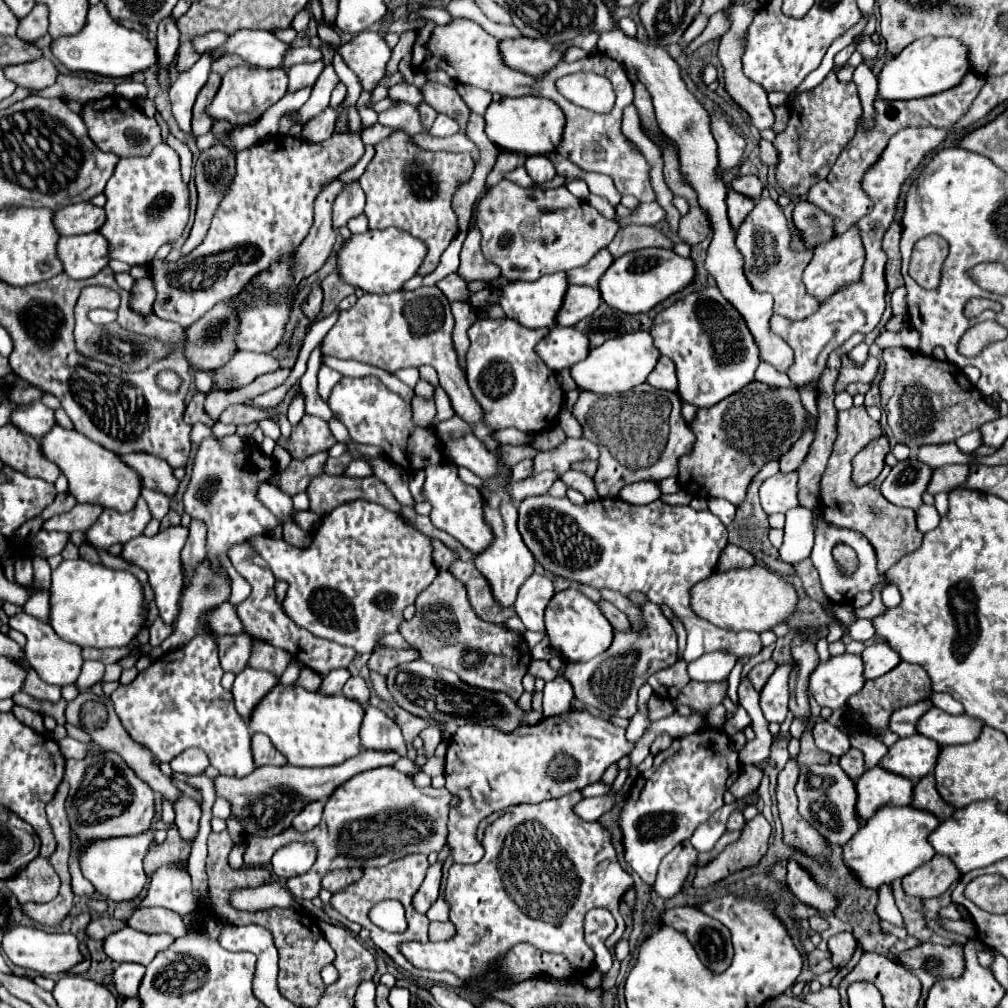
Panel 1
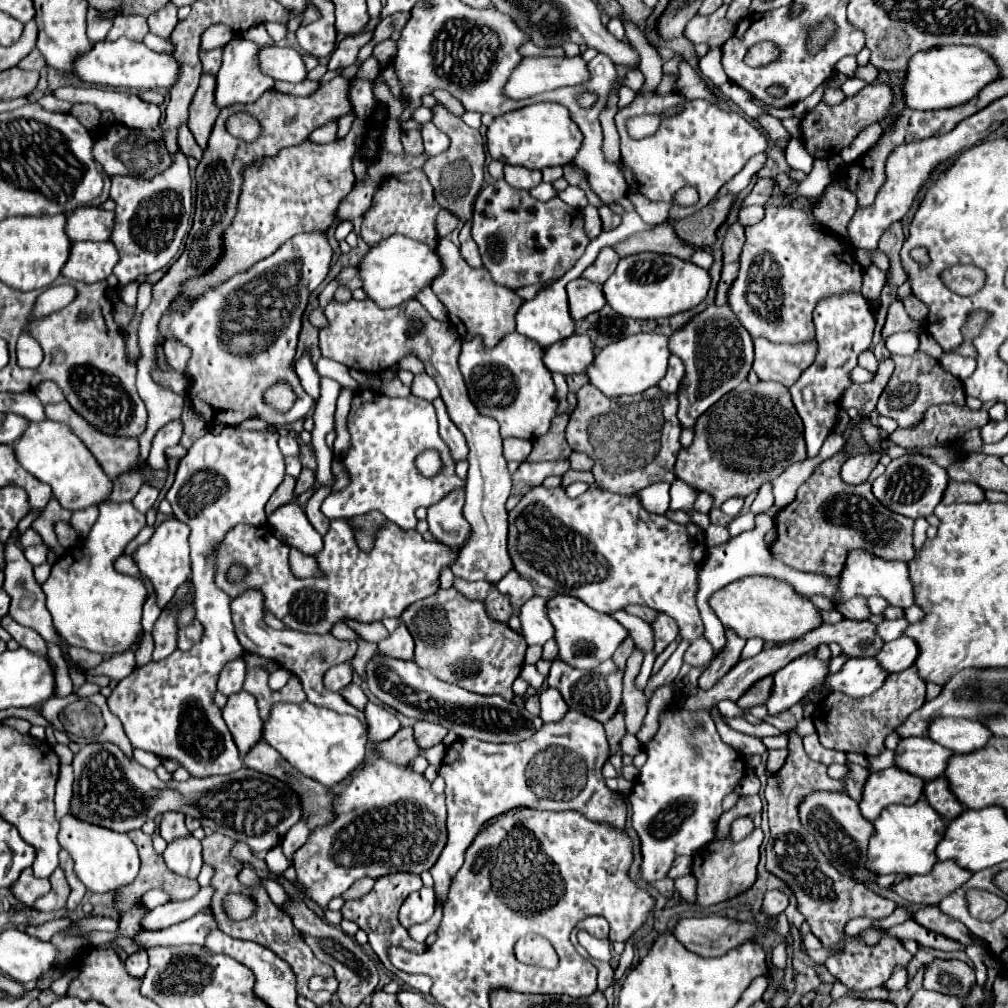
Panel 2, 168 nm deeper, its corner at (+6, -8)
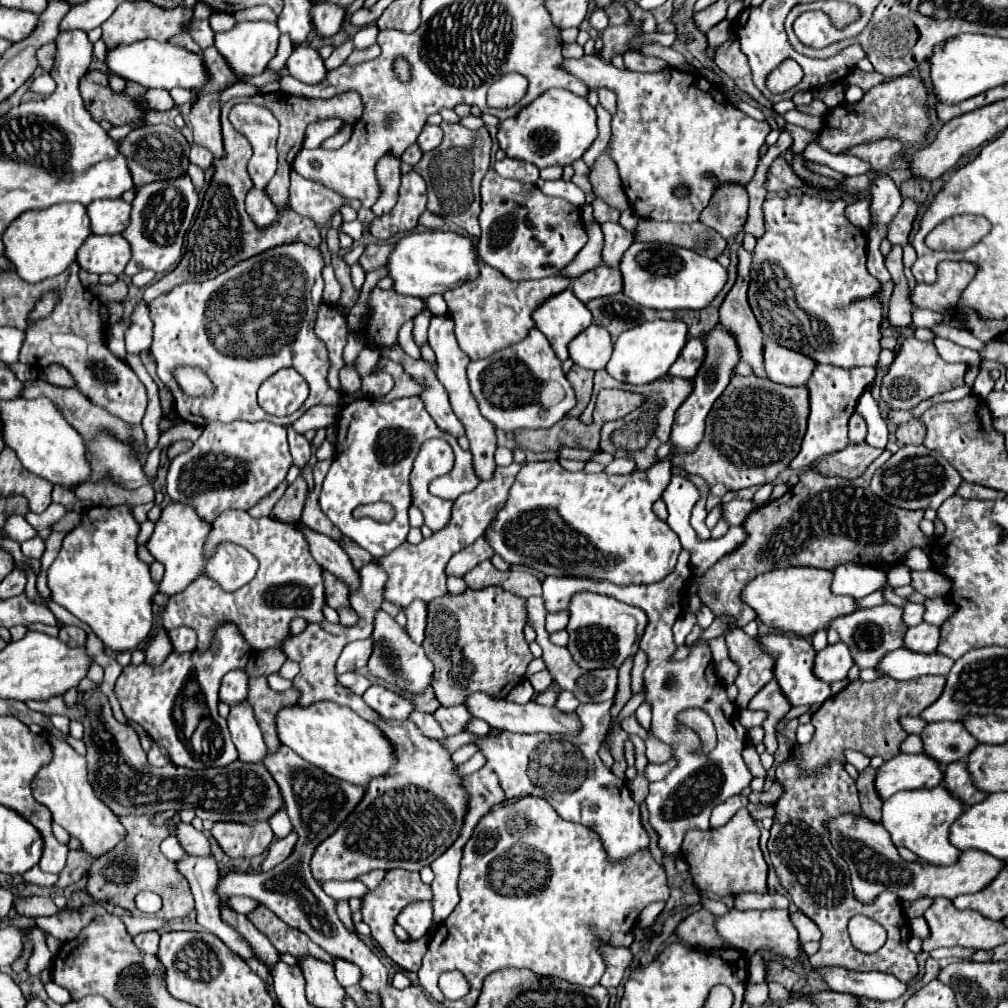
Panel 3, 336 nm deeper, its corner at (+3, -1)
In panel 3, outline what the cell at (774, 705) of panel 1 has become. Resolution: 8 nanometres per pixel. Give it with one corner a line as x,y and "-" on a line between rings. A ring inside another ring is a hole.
840,641
840,643
828,645
820,653
816,653
814,673
818,679
822,679
826,683
834,683
834,681
846,679
852,665
854,665
854,659
852,659
848,647

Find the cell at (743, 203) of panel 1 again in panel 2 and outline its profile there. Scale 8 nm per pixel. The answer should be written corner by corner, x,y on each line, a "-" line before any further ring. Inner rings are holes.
733,222
729,224
725,238
723,238
723,268
721,268
721,280
717,284
717,298
715,304
725,304
727,302
727,288
731,286
731,282
737,276
737,268
739,268
739,252
745,244
745,236
743,236
743,226
741,222

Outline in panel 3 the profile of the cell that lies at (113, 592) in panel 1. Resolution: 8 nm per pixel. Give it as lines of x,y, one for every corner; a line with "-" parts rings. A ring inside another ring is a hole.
126,505
90,507
82,513
80,523
66,533
60,553
48,569
52,599
86,621
112,651
134,651
154,623
152,597
158,593
158,583
136,555
138,531
140,525

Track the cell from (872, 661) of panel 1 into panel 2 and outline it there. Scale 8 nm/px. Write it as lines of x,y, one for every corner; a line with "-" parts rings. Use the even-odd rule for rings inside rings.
907,636
885,642
881,652
877,652
877,656
875,656
875,660
879,660
881,668
885,668
885,672
905,670
915,662
915,658
917,658
917,644

